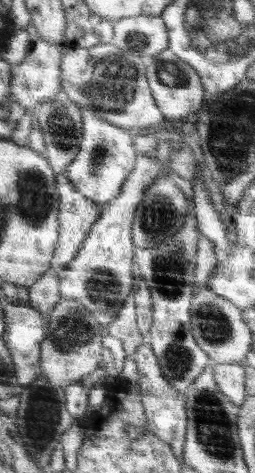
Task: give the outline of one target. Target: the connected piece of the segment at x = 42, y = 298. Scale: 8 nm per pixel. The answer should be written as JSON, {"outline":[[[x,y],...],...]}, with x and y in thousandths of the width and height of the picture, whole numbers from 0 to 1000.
{"outline":[[[192,569],[129,605],[110,607],[106,643],[173,668],[188,668],[243,630],[231,605],[224,575]]]}

